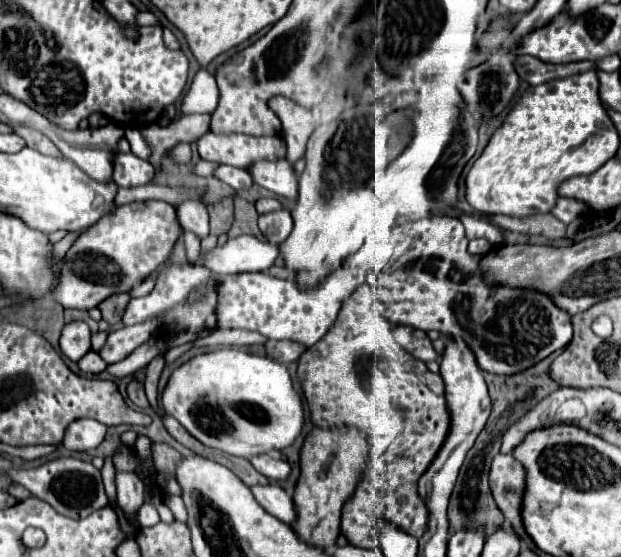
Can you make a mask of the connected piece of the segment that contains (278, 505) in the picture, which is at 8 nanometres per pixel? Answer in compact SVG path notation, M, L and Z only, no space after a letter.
M257 485L257 487L251 487L251 491L253 491L255 499L259 501L259 505L263 509L267 509L267 513L281 519L287 525L295 523L295 519L297 519L295 503L293 503L291 495L287 491L283 491L279 485Z

